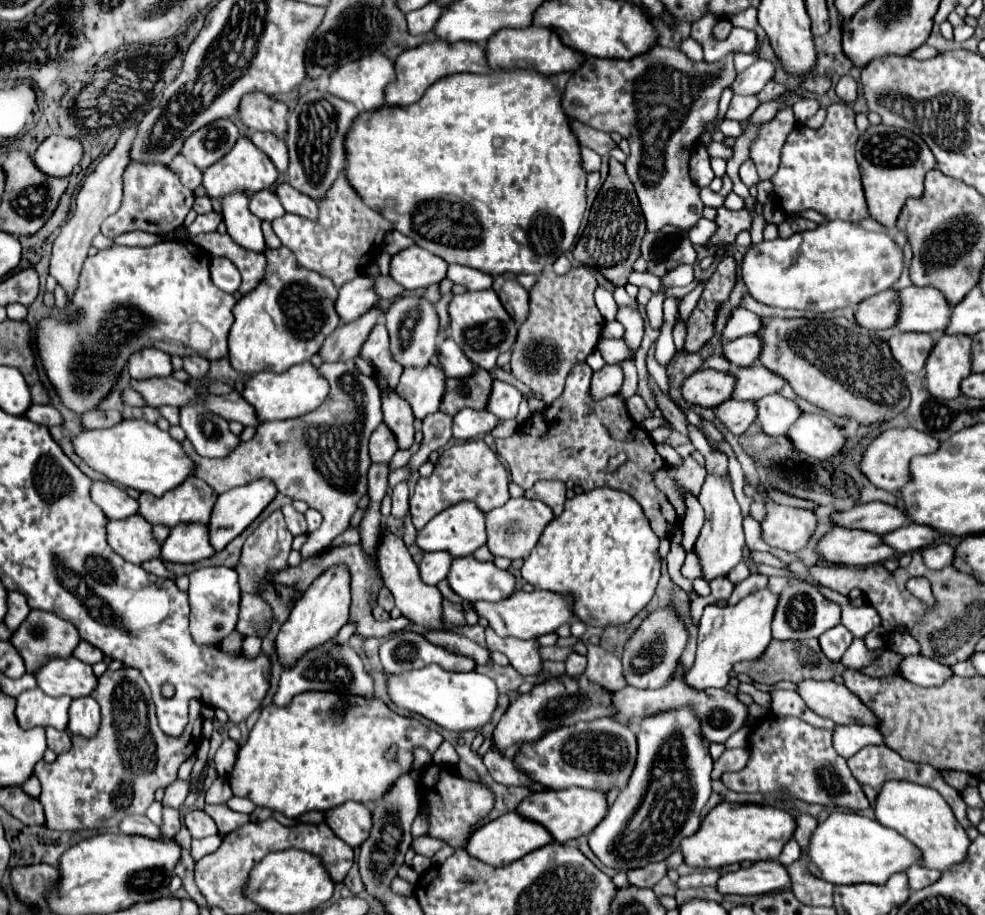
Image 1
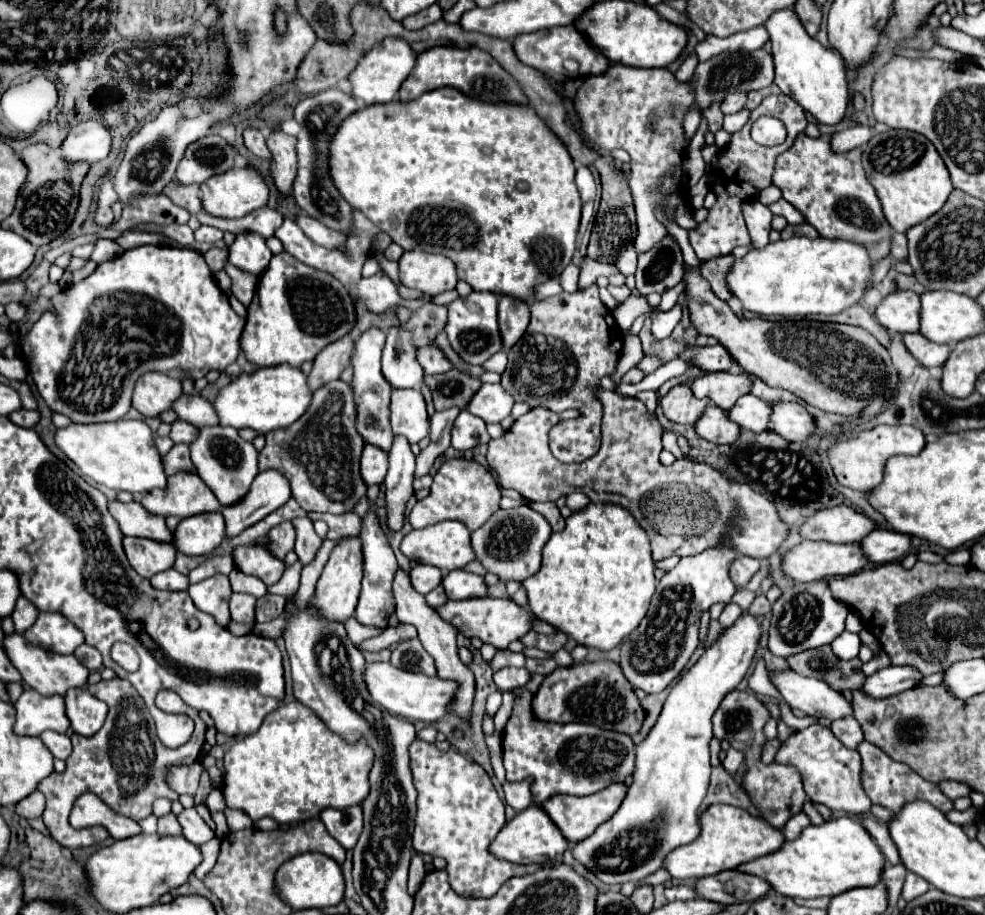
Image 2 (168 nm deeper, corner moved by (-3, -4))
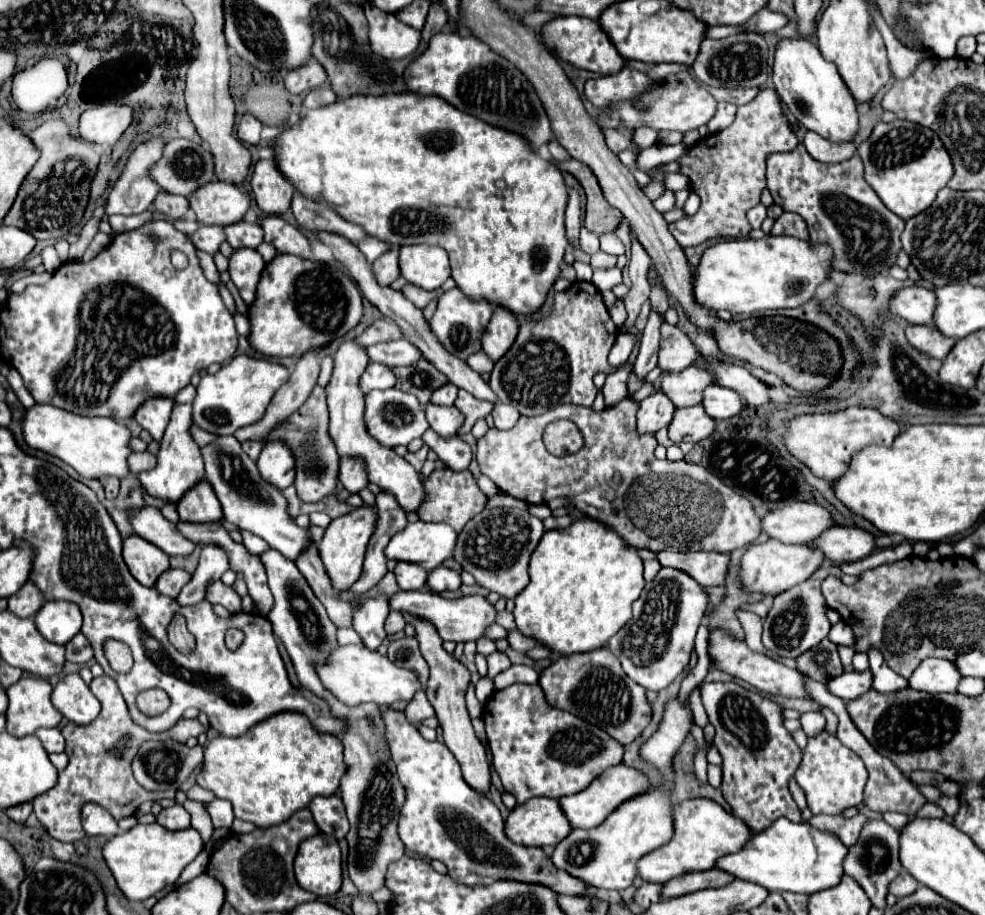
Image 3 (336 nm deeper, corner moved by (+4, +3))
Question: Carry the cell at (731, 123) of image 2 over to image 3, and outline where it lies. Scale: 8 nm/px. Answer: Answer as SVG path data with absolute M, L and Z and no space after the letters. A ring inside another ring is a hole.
M719 103L719 109L717 109L715 117L707 123L709 131L719 133L725 127L729 127L733 123L733 119L735 119L735 113L737 113L737 107L733 103Z

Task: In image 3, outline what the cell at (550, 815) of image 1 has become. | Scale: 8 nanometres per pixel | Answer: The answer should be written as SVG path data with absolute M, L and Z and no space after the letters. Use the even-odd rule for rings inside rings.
M615 765L611 769L607 769L607 773L603 773L603 777L595 779L587 789L583 789L581 793L575 793L575 795L567 795L567 797L561 797L559 799L559 805L561 805L561 811L565 813L569 825L573 829L591 829L591 827L597 827L599 823L605 821L605 817L615 811L617 805L621 805L623 801L639 795L643 789L647 789L649 781L643 773L627 767L627 765Z

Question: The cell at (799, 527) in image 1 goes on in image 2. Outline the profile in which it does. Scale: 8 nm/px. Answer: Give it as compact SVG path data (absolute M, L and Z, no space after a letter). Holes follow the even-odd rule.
M600 390L600 400L604 404L604 418L602 418L602 446L600 452L582 464L562 464L558 462L548 448L548 432L554 424L558 424L564 418L574 418L580 412L578 410L564 410L560 414L548 412L546 408L534 408L528 414L520 416L512 428L488 442L488 466L496 472L498 484L502 488L514 488L520 492L528 502L556 502L560 496L566 496L570 492L582 492L592 502L600 504L618 504L632 512L632 516L638 520L638 524L646 530L650 544L652 544L652 558L664 560L668 556L696 556L704 552L706 548L716 546L730 546L738 554L750 556L750 558L768 558L778 550L782 540L788 534L788 526L778 518L776 506L762 494L754 492L748 484L730 482L724 474L718 470L698 464L692 460L678 460L672 466L662 466L658 460L658 454L662 452L662 426L656 416L652 416L646 406L636 398L620 398L616 392ZM648 496L648 498L646 498ZM734 520L734 526L728 526L728 522ZM728 534L728 540L724 540Z

